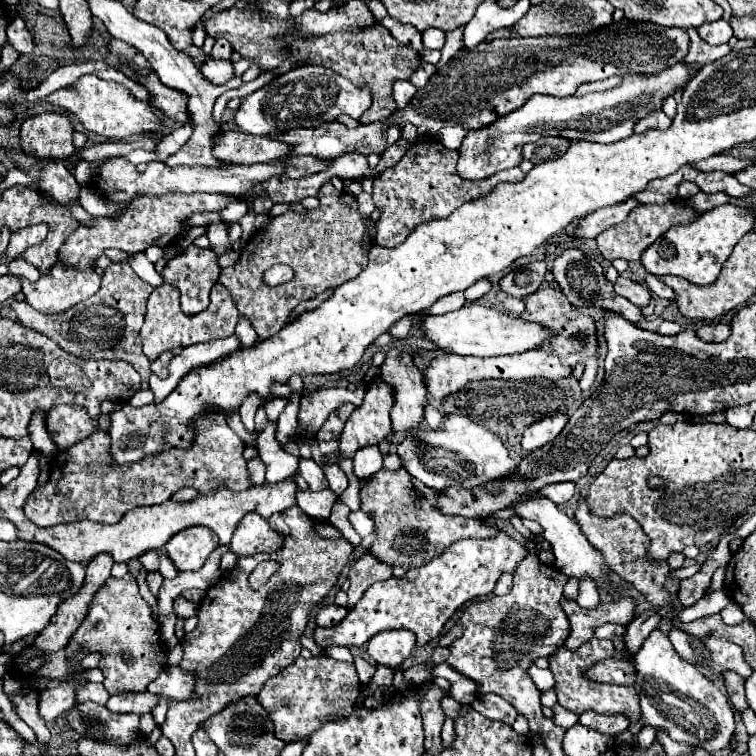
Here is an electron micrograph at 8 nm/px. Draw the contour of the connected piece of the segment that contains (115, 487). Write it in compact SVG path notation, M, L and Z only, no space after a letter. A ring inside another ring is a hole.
M223 414L203 416L197 422L197 438L191 450L169 450L157 456L145 458L137 464L113 466L109 454L109 434L95 432L83 442L71 446L67 452L59 452L51 460L49 480L39 484L27 498L25 514L37 526L55 526L61 522L75 520L93 520L103 524L115 524L123 518L125 512L147 506L167 502L177 490L191 486L199 490L199 494L211 494L211 490L219 490L225 486L227 490L247 490L251 486L247 474L247 462L241 452L241 438L229 428Z

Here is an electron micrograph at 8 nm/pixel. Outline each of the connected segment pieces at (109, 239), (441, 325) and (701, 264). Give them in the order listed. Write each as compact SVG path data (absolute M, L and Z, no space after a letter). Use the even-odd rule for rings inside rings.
M163 194L163 198L137 198L129 204L129 208L119 218L95 218L93 228L85 228L83 224L77 228L75 234L71 234L65 244L59 250L59 262L67 266L77 266L79 270L91 268L91 262L103 254L107 248L119 248L127 254L135 254L139 250L145 250L147 246L155 244L161 236L169 236L173 232L183 232L187 226L183 224L183 218L195 214L195 212L219 212L227 206L231 196L225 194Z
M469 302L467 306L447 312L441 316L427 316L421 320L421 330L425 338L431 338L443 350L459 356L503 356L503 354L523 354L537 350L551 340L551 330L537 322L523 322L515 316L499 312L495 308L483 306L479 302Z
M723 204L715 210L709 210L701 214L695 222L687 226L673 226L667 230L661 238L657 238L641 256L641 264L647 272L655 276L679 276L693 284L705 286L713 284L719 276L719 270L723 262L731 256L733 246L739 242L743 234L747 234L753 228L753 214L745 208Z

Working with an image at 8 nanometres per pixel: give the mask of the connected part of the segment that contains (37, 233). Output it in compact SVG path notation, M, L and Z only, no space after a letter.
M35 224L35 226L29 226L29 228L23 228L23 230L17 230L13 236L11 236L11 242L5 250L5 254L9 258L17 258L27 246L33 246L33 244L39 244L47 234L47 226L45 224Z

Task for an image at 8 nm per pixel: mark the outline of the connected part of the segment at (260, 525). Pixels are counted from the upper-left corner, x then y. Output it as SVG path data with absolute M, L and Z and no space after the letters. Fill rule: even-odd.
M251 512L239 522L231 538L229 550L235 556L253 556L257 552L275 552L281 546L283 546L283 536L271 530L267 520Z

